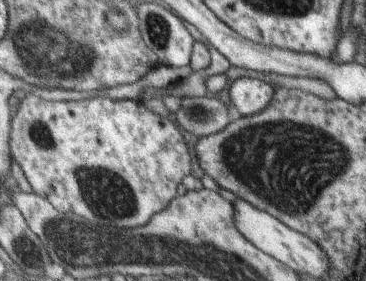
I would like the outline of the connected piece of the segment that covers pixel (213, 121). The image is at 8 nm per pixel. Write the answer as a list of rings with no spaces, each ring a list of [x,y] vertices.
[[[206,94],[197,101],[185,101],[185,109],[177,113],[177,121],[185,125],[185,133],[191,141],[221,133],[233,117],[241,117],[229,97]]]

